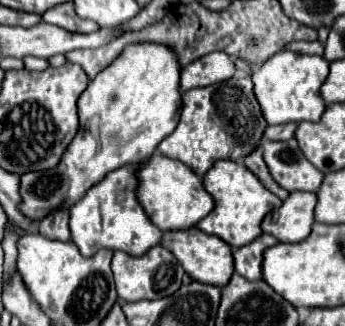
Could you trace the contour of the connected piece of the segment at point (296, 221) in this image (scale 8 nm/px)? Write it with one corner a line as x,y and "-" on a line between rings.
291,192
281,208
269,212
263,218
263,232
271,234
279,242
297,244
305,240
313,226
313,206
317,196
313,192

